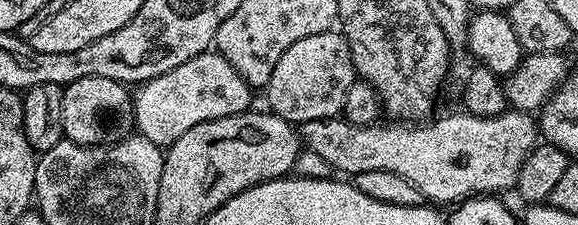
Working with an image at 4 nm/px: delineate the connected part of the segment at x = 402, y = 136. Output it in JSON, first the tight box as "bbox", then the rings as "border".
{"bbox":[298,108,538,204],"border":[[[511,108],[504,111],[498,116],[490,116],[483,118],[482,116],[474,116],[467,112],[459,112],[460,114],[448,114],[445,118],[440,118],[437,122],[433,120],[425,121],[423,124],[405,124],[399,120],[393,121],[392,126],[380,126],[381,124],[373,124],[371,126],[359,126],[358,124],[350,124],[342,116],[335,118],[323,118],[322,120],[310,120],[309,122],[301,122],[298,126],[298,133],[303,149],[322,156],[322,160],[326,160],[326,164],[332,166],[333,171],[342,173],[344,176],[352,176],[348,174],[397,174],[404,182],[409,182],[418,193],[421,199],[427,200],[432,204],[440,204],[436,202],[452,202],[451,204],[459,204],[467,198],[475,198],[477,195],[499,195],[499,190],[512,190],[516,185],[516,178],[520,174],[522,164],[532,155],[533,150],[538,145],[538,122],[531,113],[522,110],[513,110]]]}

